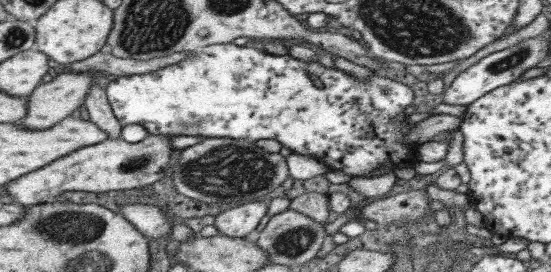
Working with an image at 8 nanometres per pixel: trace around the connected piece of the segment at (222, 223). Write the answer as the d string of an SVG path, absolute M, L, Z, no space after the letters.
M262 201L244 203L239 206L224 207L215 215L213 225L220 234L231 238L245 238L254 233L255 226L266 214Z

